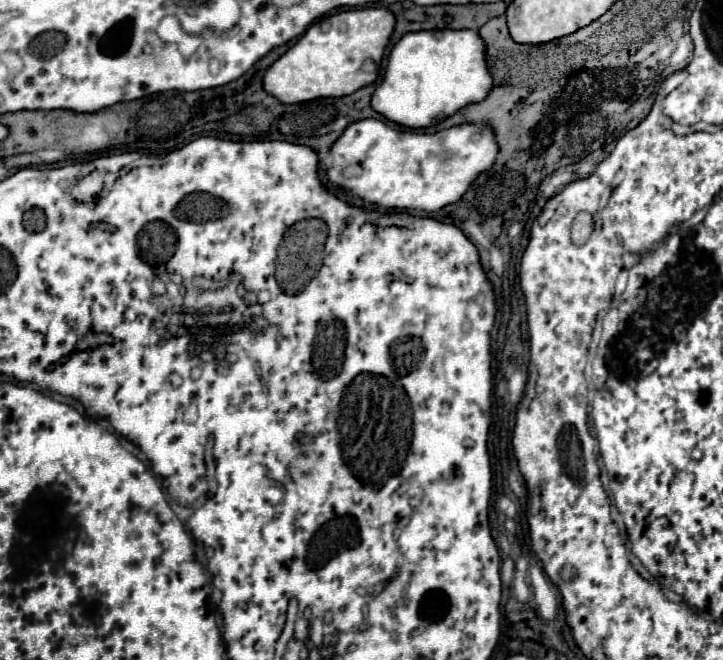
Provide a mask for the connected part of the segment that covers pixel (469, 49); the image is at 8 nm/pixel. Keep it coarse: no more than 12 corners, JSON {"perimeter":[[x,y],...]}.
{"perimeter":[[477,30],[409,32],[371,106],[435,126],[493,90]]}

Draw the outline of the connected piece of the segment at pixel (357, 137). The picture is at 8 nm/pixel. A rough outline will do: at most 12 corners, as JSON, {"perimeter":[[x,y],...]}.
{"perimeter":[[357,120],[331,184],[387,210],[437,212],[497,156],[487,126],[435,134]]}

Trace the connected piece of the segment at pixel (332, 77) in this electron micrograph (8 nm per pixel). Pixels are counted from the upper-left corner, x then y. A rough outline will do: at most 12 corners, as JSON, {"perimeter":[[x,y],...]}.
{"perimeter":[[355,8],[309,26],[263,88],[285,104],[377,80],[395,22]]}

